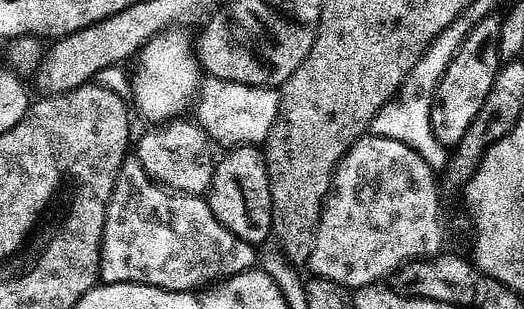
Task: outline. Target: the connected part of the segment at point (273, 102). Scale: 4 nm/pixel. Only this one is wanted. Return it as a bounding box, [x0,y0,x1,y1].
[196,77,281,149]

